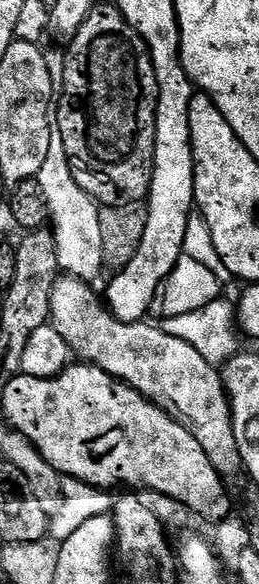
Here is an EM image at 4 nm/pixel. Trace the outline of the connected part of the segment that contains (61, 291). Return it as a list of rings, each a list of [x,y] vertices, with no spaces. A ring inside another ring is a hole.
[[[68,274],[60,275],[59,279],[55,281],[53,286],[53,298],[51,299],[51,318],[49,323],[57,330],[57,334],[61,334],[61,338],[65,338],[65,342],[71,347],[72,353],[80,361],[88,364],[95,364],[101,370],[105,370],[113,378],[117,378],[123,384],[128,384],[133,390],[137,390],[144,398],[154,402],[161,410],[165,410],[165,414],[169,414],[181,426],[185,426],[185,430],[189,430],[193,434],[193,438],[197,438],[197,442],[201,442],[201,446],[205,450],[205,454],[209,458],[209,462],[213,462],[213,466],[219,471],[220,476],[230,478],[241,472],[243,468],[243,459],[237,450],[237,438],[233,434],[233,422],[231,421],[231,399],[227,397],[227,391],[223,385],[223,377],[220,369],[214,364],[205,362],[205,358],[201,358],[201,354],[197,354],[197,350],[193,350],[193,346],[189,346],[189,342],[181,342],[181,338],[173,338],[173,334],[165,334],[162,327],[155,328],[148,322],[140,322],[137,324],[130,324],[129,322],[121,322],[111,313],[110,307],[101,299],[97,293],[91,289],[92,285],[86,280],[79,280],[77,277]]]

